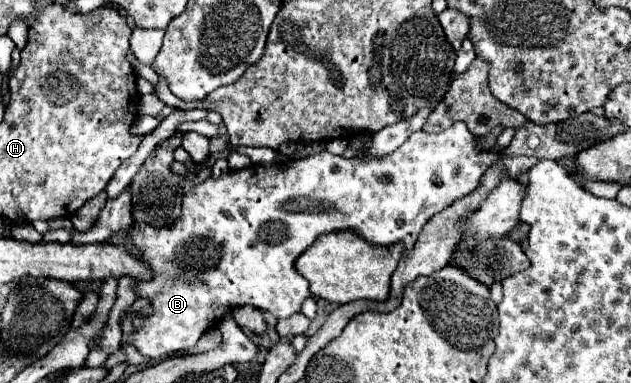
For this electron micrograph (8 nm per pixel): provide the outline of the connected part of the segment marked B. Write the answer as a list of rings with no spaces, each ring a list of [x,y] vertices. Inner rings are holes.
[[[455,122],[439,134],[419,130],[411,134],[399,150],[383,158],[343,158],[323,150],[293,162],[271,166],[253,164],[245,170],[233,170],[217,180],[209,178],[201,184],[193,184],[195,174],[191,172],[183,176],[183,214],[175,226],[161,230],[141,224],[131,226],[127,244],[133,244],[139,250],[139,258],[153,270],[153,280],[137,282],[137,296],[151,300],[153,314],[143,320],[143,326],[131,334],[129,342],[147,358],[191,348],[203,332],[213,328],[239,304],[255,304],[255,308],[275,318],[289,318],[301,310],[303,300],[309,296],[309,284],[297,274],[295,260],[321,234],[351,230],[373,244],[389,246],[393,242],[403,242],[405,248],[411,250],[425,222],[455,200],[473,192],[483,172],[493,166],[497,158],[497,154],[477,146],[477,140],[463,122]]]

